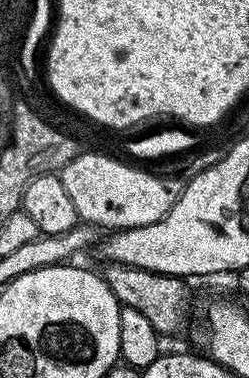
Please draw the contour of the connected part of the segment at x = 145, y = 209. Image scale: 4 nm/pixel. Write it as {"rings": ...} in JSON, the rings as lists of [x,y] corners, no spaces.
{"rings":[[[78,153],[59,174],[80,222],[102,229],[124,229],[159,222],[173,204],[173,189],[166,190],[157,180],[141,175],[142,171],[142,168],[135,169],[132,162],[124,163],[109,155]]]}

